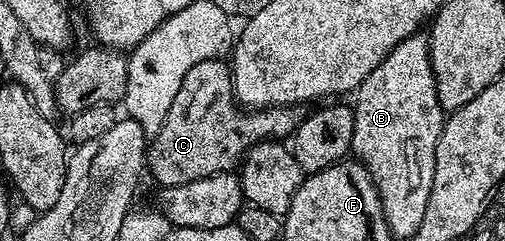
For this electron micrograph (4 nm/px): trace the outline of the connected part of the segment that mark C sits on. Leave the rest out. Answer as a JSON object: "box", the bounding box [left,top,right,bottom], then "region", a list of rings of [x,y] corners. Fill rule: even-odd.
{"box":[146,58,297,188],"region":[[[222,58],[201,61],[190,69],[181,82],[181,89],[169,108],[168,116],[160,131],[150,140],[147,149],[146,170],[151,171],[160,188],[180,187],[189,181],[201,181],[201,177],[216,175],[222,171],[231,171],[240,166],[248,147],[264,141],[283,141],[294,135],[297,122],[296,108],[265,107],[262,109],[244,109],[237,105],[235,86],[231,80],[231,68]]]}

